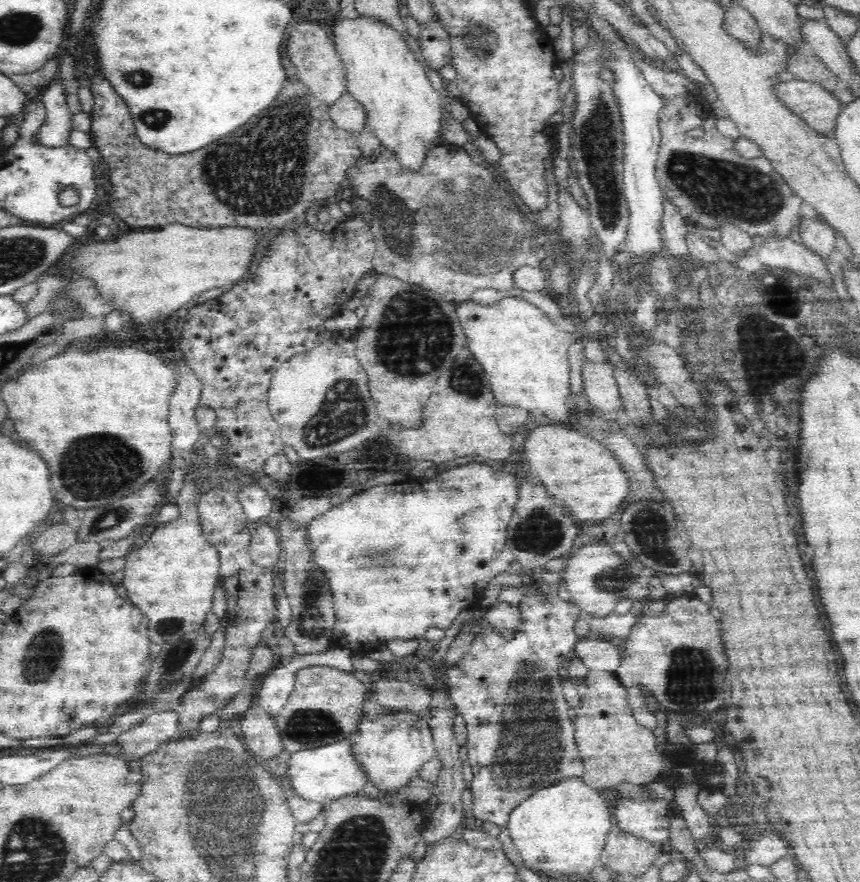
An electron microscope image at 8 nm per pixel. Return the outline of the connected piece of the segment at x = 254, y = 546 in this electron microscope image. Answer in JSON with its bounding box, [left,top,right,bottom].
[249,522,281,567]

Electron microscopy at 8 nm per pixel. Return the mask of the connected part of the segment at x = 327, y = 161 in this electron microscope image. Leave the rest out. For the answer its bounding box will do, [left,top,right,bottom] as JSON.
[91,74,362,230]

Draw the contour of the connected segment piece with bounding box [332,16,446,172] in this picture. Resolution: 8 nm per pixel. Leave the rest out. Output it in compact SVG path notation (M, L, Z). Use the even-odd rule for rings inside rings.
M360 16L355 20L340 17L336 20L332 31L335 49L345 68L346 91L355 96L365 112L364 128L370 130L370 133L380 140L384 148L388 148L395 154L399 168L407 172L420 172L422 166L426 164L428 152L432 148L446 144L445 139L442 138L441 94L432 87L421 59L409 49L405 40L394 32L393 28L372 17Z

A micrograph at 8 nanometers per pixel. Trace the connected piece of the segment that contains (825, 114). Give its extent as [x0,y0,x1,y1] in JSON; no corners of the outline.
[773,79,840,135]

